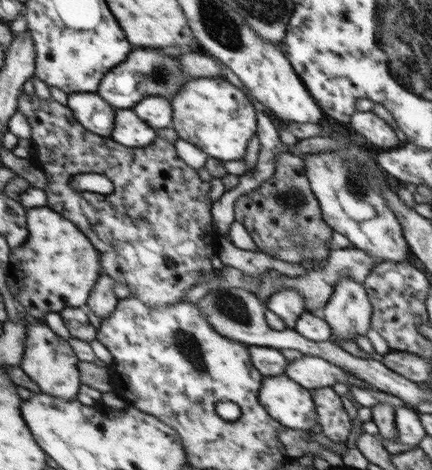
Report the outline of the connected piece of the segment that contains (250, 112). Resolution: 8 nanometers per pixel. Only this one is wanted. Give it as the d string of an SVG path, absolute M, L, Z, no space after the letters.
M200 77L188 81L170 103L174 109L172 128L182 139L194 143L209 157L222 161L243 159L248 141L256 135L257 117L254 107L238 87L220 77Z

